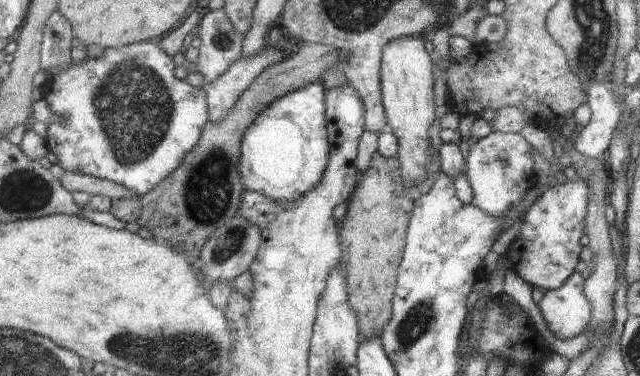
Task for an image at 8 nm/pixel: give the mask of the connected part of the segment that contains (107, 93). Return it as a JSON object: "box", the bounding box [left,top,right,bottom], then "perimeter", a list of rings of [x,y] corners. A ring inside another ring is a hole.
{"box":[39,40,210,197],"perimeter":[[[151,40],[109,48],[101,58],[89,57],[85,62],[73,64],[69,70],[47,74],[47,82],[39,96],[44,97],[52,112],[60,116],[57,122],[48,126],[46,137],[54,160],[65,171],[81,172],[125,185],[138,197],[161,186],[199,146],[210,124],[207,89],[177,78],[175,70],[177,64],[173,57],[159,46],[158,40]]]}

